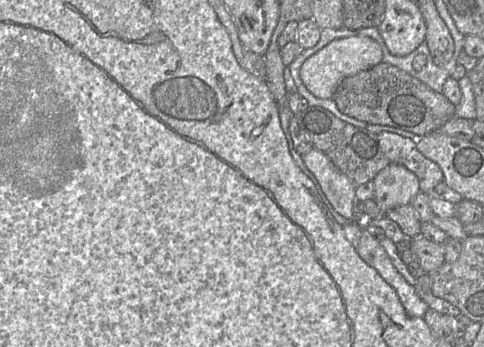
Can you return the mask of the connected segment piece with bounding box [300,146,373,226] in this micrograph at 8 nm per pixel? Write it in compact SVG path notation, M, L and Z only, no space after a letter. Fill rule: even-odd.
M313 148L305 155L300 155L304 164L319 182L322 191L334 209L344 218L366 226L373 219L356 219L354 215L354 201L356 189L349 178L341 172L322 151Z

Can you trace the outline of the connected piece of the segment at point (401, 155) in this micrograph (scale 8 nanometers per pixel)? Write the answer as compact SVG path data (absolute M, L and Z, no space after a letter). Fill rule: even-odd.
M382 132L378 134L378 141L390 163L405 166L418 177L421 192L429 194L443 181L441 168L417 149L414 140L395 133Z

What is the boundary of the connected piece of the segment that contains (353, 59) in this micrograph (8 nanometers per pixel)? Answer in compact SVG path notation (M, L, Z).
M351 36L334 39L311 55L300 68L300 78L305 87L317 98L333 99L340 82L356 73L382 62L379 44L368 36Z

